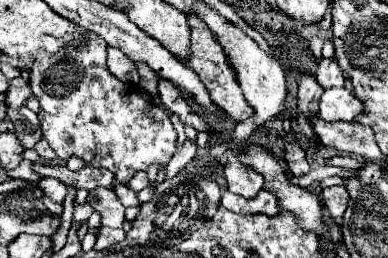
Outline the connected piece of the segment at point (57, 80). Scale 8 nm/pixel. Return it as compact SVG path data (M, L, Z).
M90 32L90 44L86 44L86 52L60 52L54 56L54 60L38 54L30 70L30 88L34 98L40 102L38 118L42 134L56 156L65 161L71 156L78 156L88 166L110 170L118 182L126 184L136 172L146 170L150 164L170 162L176 152L176 130L170 122L170 116L162 108L148 102L134 84L124 84L106 70L106 48L108 44Z

